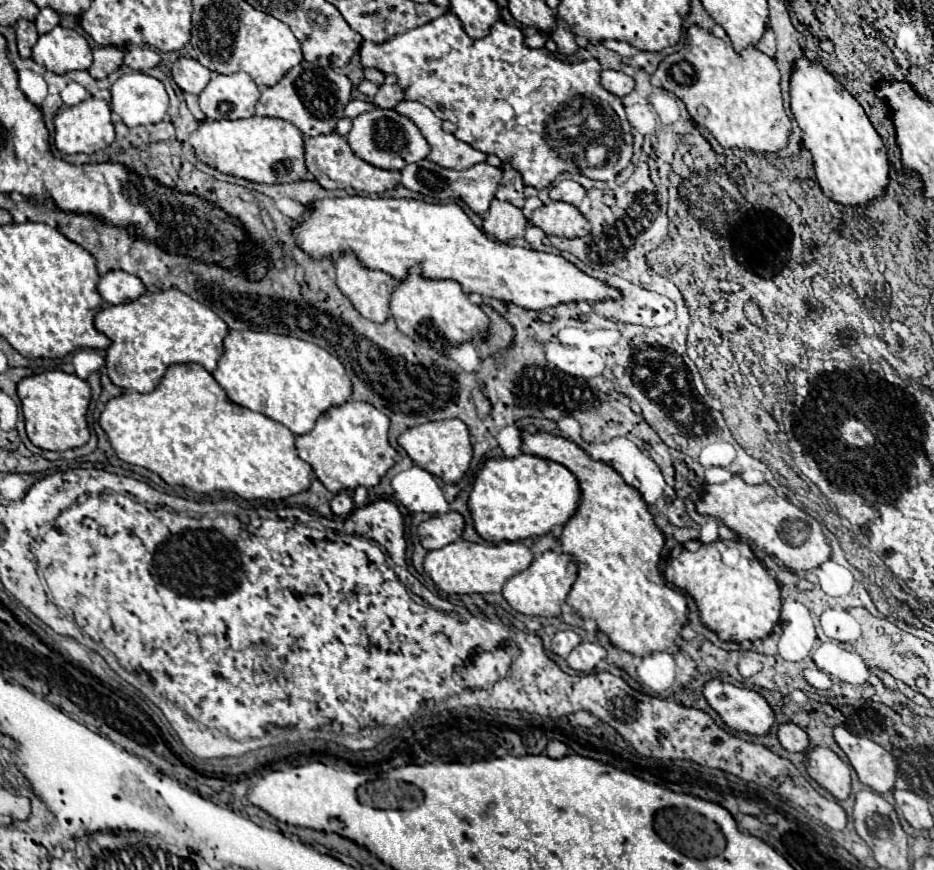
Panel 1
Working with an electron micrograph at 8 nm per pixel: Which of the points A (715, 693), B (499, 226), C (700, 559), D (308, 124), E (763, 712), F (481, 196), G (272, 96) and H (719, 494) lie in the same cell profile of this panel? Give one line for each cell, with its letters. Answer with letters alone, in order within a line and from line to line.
A E
B
C
D G
F
H

